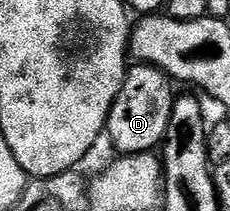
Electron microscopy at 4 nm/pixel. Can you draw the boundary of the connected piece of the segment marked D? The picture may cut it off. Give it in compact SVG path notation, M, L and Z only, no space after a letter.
M148 63L129 66L122 89L108 114L106 128L107 138L112 138L121 156L152 153L163 144L166 125L170 125L170 109L174 98L172 87L173 80L168 78L167 73Z

